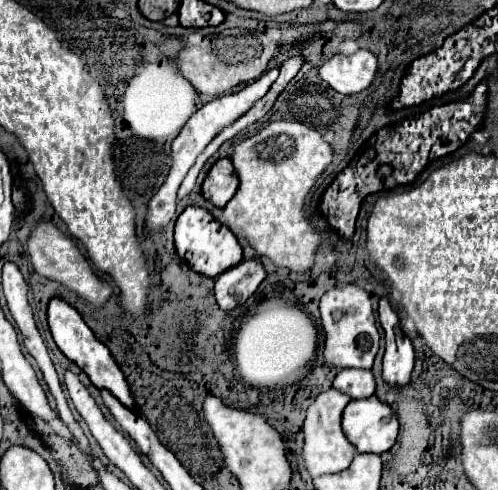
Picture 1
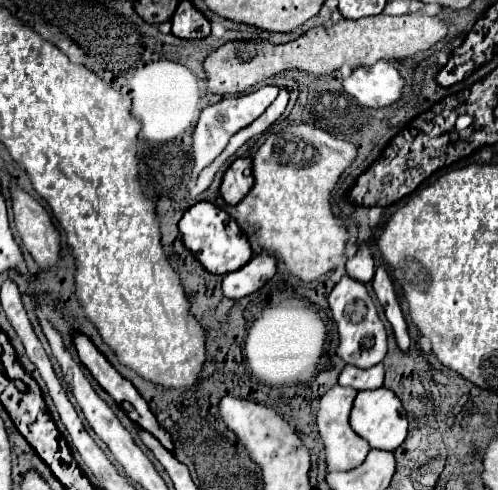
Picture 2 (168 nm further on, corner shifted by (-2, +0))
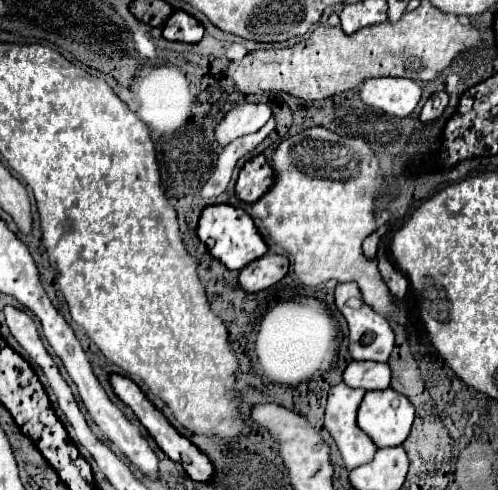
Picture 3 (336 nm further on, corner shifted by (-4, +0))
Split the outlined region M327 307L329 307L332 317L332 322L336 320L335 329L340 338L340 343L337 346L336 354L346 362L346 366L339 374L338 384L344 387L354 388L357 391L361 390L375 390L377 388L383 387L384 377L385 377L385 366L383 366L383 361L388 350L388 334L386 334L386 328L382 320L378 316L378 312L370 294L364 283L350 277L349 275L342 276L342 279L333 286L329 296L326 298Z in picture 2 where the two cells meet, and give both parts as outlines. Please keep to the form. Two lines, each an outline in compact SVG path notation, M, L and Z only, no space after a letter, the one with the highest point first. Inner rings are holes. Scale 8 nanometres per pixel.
M349 275L342 276L342 279L333 286L329 296L326 298L327 307L329 307L332 317L332 322L336 320L335 329L340 338L340 343L337 346L336 354L346 362L346 365L354 365L357 368L370 368L376 364L381 364L385 360L388 350L388 334L382 320L378 316L378 312L370 294L364 283L350 277Z
M381 363L362 369L354 365L346 365L339 375L337 382L344 387L354 388L357 391L375 390L383 387L385 366Z

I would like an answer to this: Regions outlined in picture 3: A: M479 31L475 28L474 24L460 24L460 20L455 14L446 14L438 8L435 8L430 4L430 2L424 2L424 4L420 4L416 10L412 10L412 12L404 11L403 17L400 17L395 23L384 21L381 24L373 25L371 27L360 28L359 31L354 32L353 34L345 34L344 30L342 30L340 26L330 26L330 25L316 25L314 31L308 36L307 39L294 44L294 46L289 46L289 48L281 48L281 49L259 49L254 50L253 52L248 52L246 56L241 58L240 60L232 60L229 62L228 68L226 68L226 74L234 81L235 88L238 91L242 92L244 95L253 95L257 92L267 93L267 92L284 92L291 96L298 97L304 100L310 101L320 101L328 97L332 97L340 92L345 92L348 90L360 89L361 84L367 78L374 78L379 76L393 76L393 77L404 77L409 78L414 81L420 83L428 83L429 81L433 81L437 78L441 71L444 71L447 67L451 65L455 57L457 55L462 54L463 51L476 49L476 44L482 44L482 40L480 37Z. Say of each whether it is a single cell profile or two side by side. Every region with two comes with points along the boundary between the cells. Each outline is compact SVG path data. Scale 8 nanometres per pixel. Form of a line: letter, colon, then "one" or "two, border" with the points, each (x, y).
A: one

